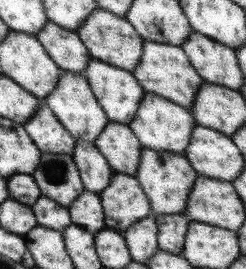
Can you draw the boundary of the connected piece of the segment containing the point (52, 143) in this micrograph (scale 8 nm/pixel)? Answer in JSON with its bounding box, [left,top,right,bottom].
[22,100,76,155]

